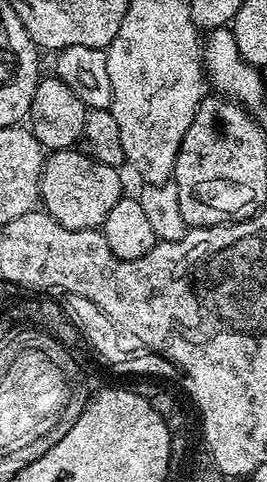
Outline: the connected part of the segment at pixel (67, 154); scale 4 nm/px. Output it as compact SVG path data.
M76 147L49 152L40 176L43 212L50 214L67 229L100 229L114 203L125 196L120 172L117 166L98 163Z

